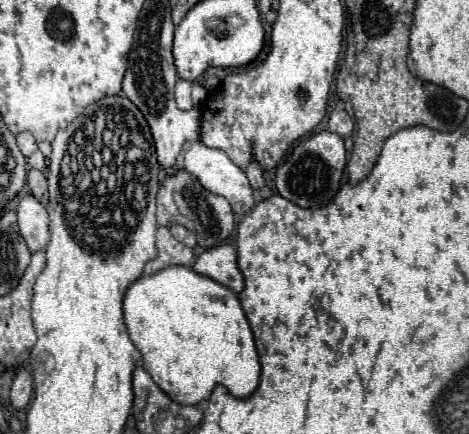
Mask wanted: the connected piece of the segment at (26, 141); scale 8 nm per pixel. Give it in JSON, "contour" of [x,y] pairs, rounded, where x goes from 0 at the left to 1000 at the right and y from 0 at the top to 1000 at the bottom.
{"contour":[[[60,302],[38,306],[38,311],[34,311],[34,329],[38,329],[38,339],[43,339],[43,348],[47,348],[51,362],[64,362],[64,357],[81,343],[81,329],[77,329],[72,311],[60,306]]]}

